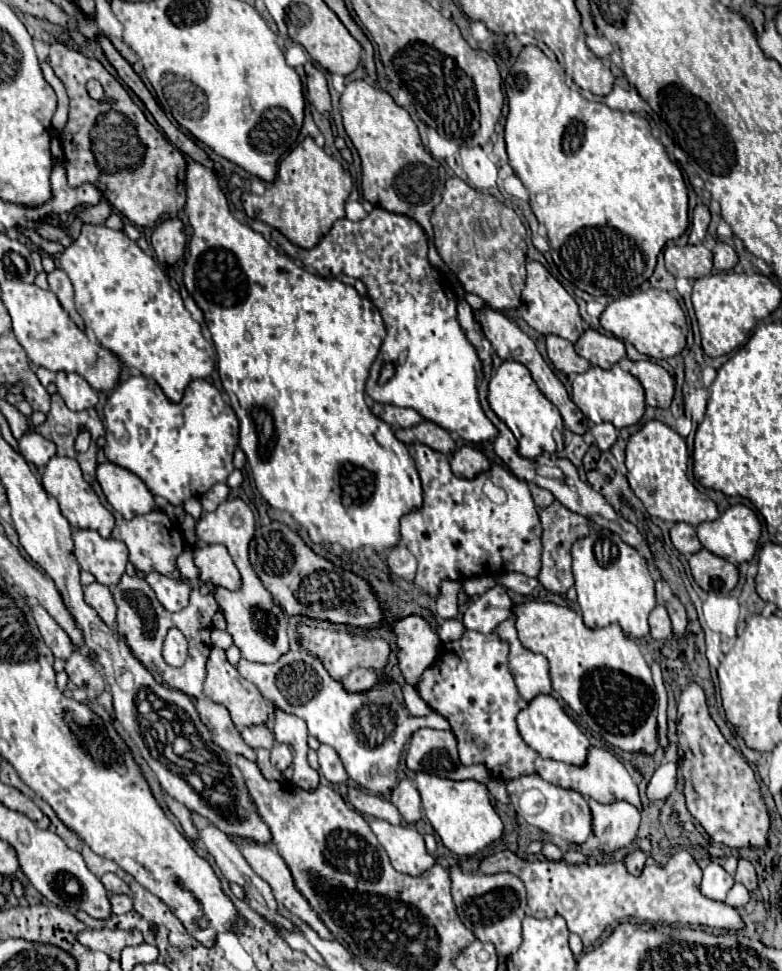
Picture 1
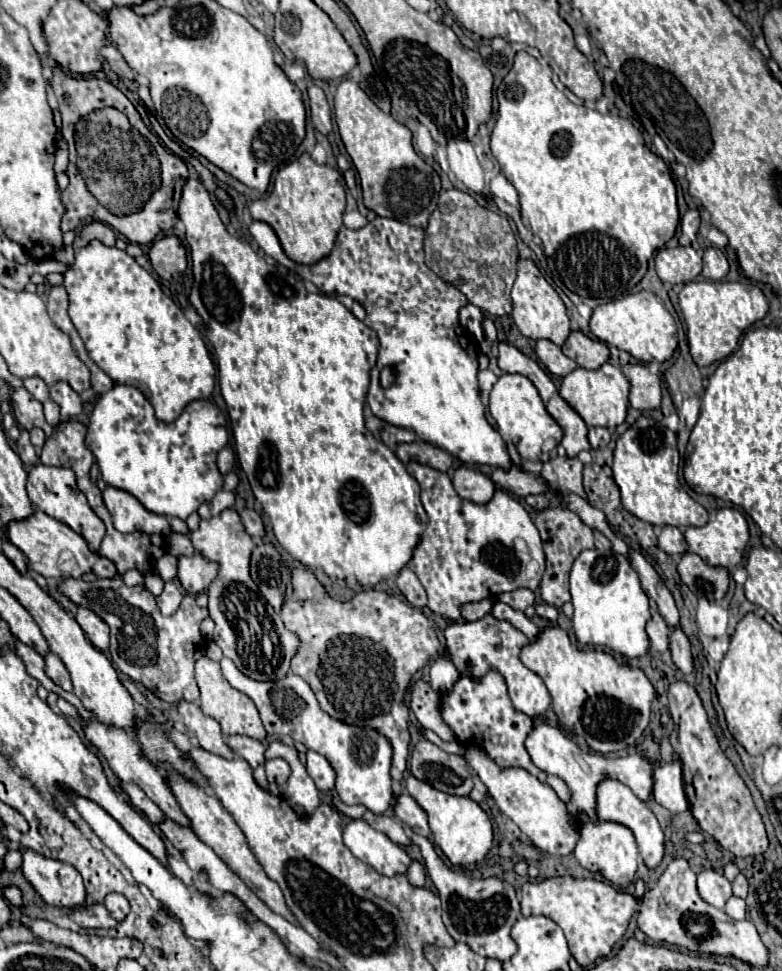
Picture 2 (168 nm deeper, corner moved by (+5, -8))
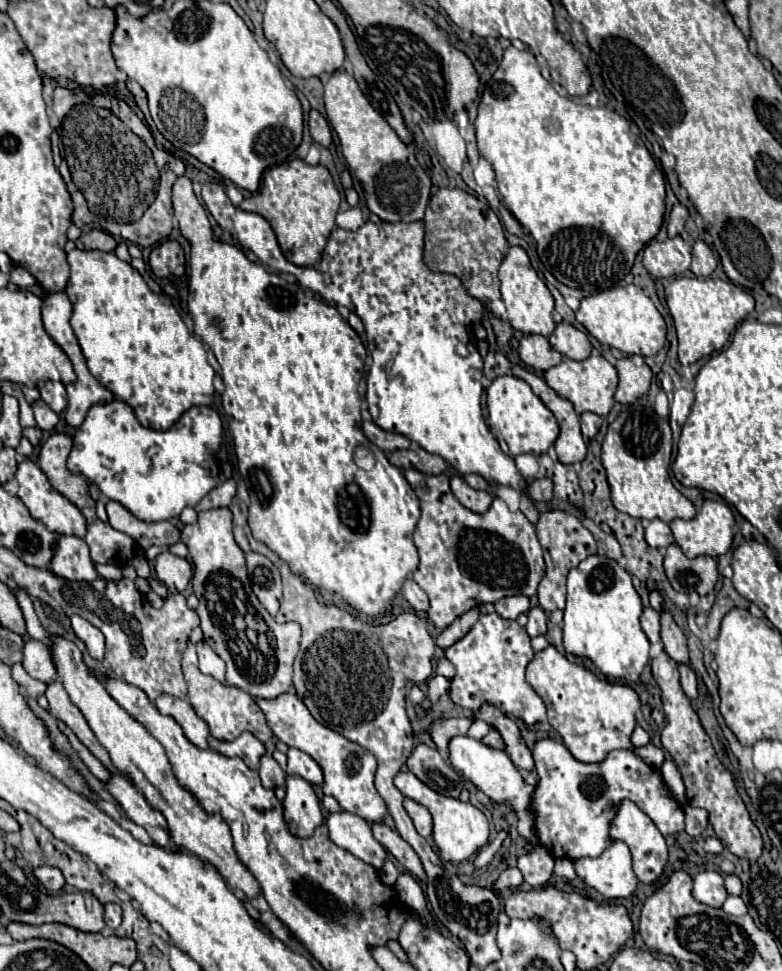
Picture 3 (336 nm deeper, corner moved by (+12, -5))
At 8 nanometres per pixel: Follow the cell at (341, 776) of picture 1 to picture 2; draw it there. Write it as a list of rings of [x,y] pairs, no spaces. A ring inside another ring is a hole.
[[[308,752],[306,754],[308,762],[306,762],[306,770],[310,774],[310,778],[316,782],[316,788],[322,790],[322,792],[328,792],[328,790],[334,790],[334,784],[336,784],[336,774],[330,766],[330,762],[318,754],[318,752]]]

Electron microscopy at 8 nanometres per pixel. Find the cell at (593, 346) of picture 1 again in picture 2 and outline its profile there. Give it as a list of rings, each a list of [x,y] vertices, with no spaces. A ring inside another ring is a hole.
[[[572,332],[562,346],[562,352],[568,358],[576,360],[580,368],[588,368],[588,370],[600,368],[610,358],[610,350],[604,342],[588,338],[582,332]]]

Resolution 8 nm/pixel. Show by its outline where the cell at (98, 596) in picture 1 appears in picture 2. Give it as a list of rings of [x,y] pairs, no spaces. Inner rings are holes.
[[[80,606],[78,608],[78,614],[76,614],[76,622],[80,624],[80,628],[86,632],[88,640],[102,652],[108,650],[108,636],[110,636],[110,630],[108,630],[108,624],[98,616],[98,614],[92,614],[92,610]]]

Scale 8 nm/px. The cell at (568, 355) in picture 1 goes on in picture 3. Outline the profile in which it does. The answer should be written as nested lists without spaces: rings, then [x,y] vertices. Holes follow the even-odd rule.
[[[525,335],[519,341],[517,351],[521,361],[531,369],[547,371],[549,367],[555,367],[557,363],[561,363],[561,355],[549,345],[547,337],[543,335]]]

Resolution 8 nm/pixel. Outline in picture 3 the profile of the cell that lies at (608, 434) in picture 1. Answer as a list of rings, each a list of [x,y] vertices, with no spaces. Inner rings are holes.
[[[583,413],[581,415],[581,431],[583,431],[585,439],[595,437],[599,427],[601,427],[601,417],[599,415],[595,415],[595,413]]]

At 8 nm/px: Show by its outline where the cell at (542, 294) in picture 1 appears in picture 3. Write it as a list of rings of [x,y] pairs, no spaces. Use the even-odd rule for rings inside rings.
[[[509,247],[499,267],[499,281],[501,281],[501,299],[509,313],[509,323],[513,329],[521,333],[537,333],[549,337],[555,329],[551,311],[553,311],[553,297],[545,283],[539,279],[537,271],[531,267],[531,261],[523,247]]]

